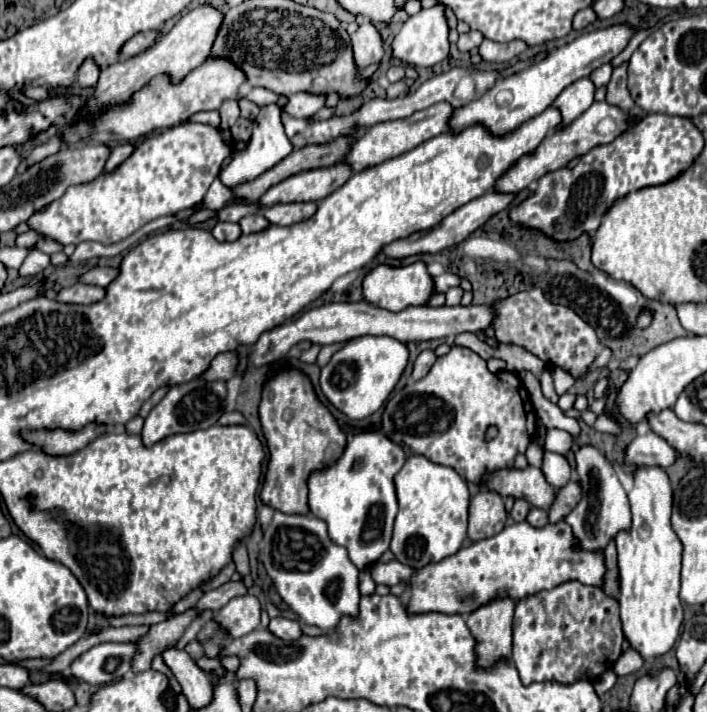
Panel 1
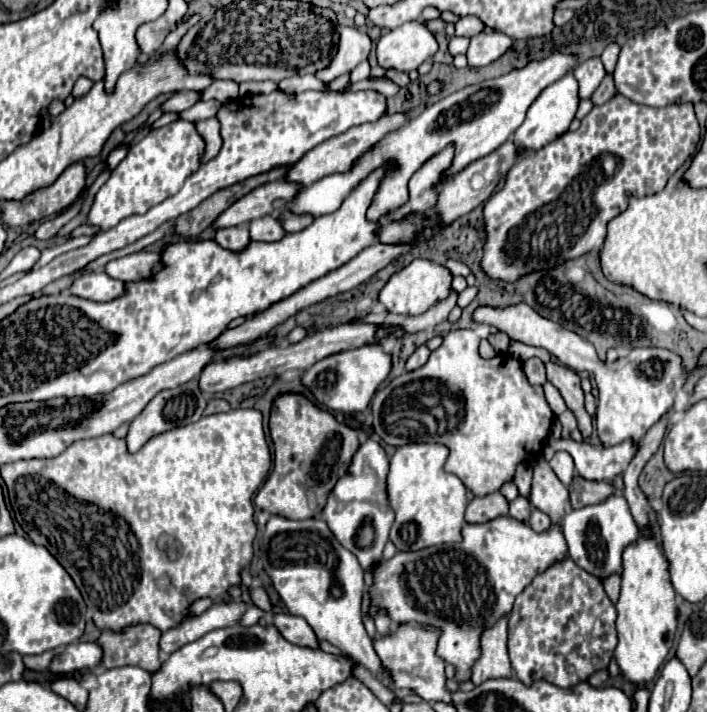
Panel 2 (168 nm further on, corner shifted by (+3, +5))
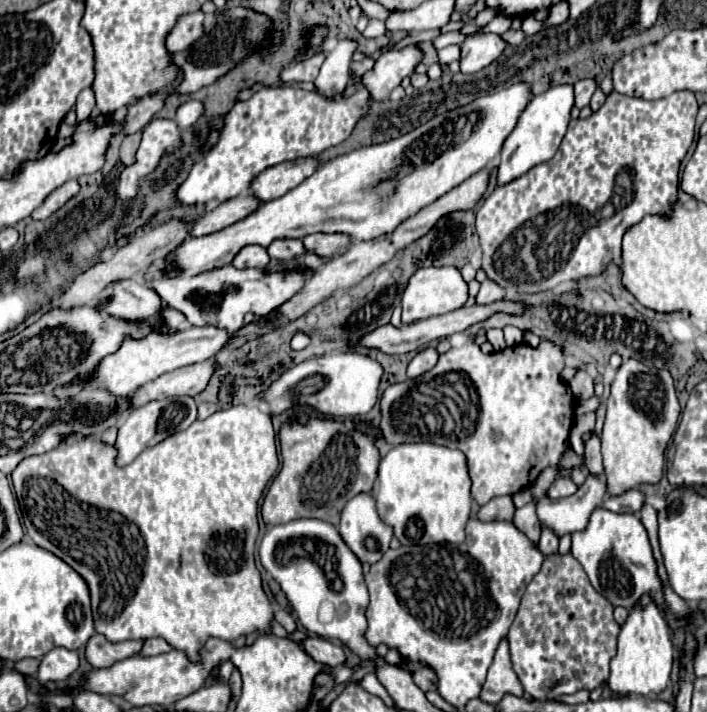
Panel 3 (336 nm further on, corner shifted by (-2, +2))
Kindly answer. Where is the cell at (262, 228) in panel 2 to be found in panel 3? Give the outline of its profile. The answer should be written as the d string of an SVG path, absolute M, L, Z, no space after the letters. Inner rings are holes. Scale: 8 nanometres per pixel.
M277 239L277 243L267 247L267 253L271 261L291 261L305 255L305 245L301 239Z

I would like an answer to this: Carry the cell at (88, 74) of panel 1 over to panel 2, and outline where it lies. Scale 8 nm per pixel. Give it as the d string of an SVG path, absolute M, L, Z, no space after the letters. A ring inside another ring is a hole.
M80 76L78 80L76 80L76 84L74 84L74 90L72 90L72 96L74 98L80 98L80 96L84 96L90 88L92 88L92 80L90 78L86 78L86 76Z

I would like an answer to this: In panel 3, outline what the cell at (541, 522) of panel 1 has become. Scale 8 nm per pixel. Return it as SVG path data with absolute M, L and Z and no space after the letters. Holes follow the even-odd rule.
M543 529L541 541L539 541L539 551L543 555L553 555L553 553L557 553L557 547L559 547L557 535L553 535L553 531L549 531L549 529Z

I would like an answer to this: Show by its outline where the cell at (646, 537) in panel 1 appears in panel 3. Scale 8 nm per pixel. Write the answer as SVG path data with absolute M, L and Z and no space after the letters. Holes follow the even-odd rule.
M643 597L639 605L629 613L625 625L621 627L617 641L617 655L611 661L611 675L607 687L615 695L659 695L671 683L673 669L673 643L669 635L669 625L657 605Z

